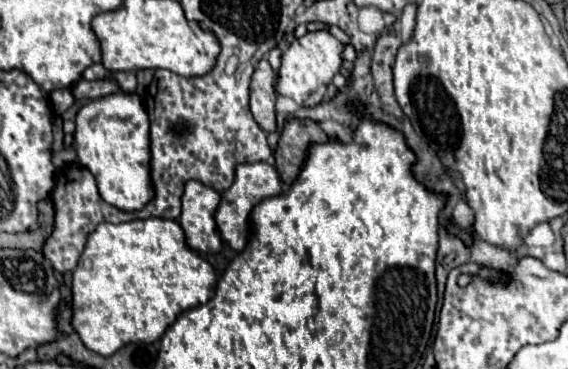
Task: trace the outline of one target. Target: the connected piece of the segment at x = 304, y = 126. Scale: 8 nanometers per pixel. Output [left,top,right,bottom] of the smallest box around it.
[273,119,329,187]

